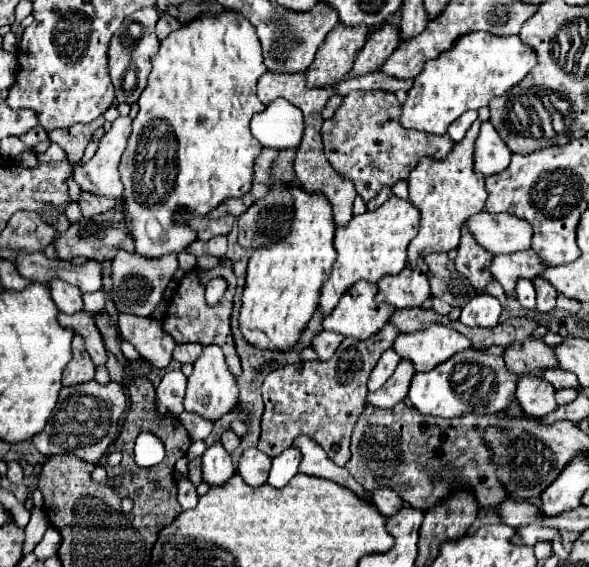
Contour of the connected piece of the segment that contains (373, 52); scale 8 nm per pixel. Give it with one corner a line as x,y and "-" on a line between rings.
383,25
377,29
365,43
365,47
359,51
353,69
349,71
347,79
353,79
355,75
367,75
369,71
379,71
381,63
389,59
389,55
397,49
399,43
399,29
395,25

